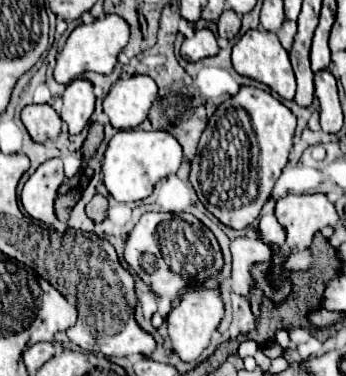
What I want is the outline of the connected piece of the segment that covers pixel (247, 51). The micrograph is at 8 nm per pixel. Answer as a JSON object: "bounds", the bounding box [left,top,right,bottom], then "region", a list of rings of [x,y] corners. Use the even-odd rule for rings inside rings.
{"bounds":[233,29,295,101],"region":[[[259,29],[247,31],[233,47],[233,69],[243,77],[255,79],[255,81],[271,87],[275,93],[279,93],[287,101],[291,101],[295,97],[295,75],[293,75],[291,63],[289,63],[289,55],[281,47],[275,33],[259,31]]]}

